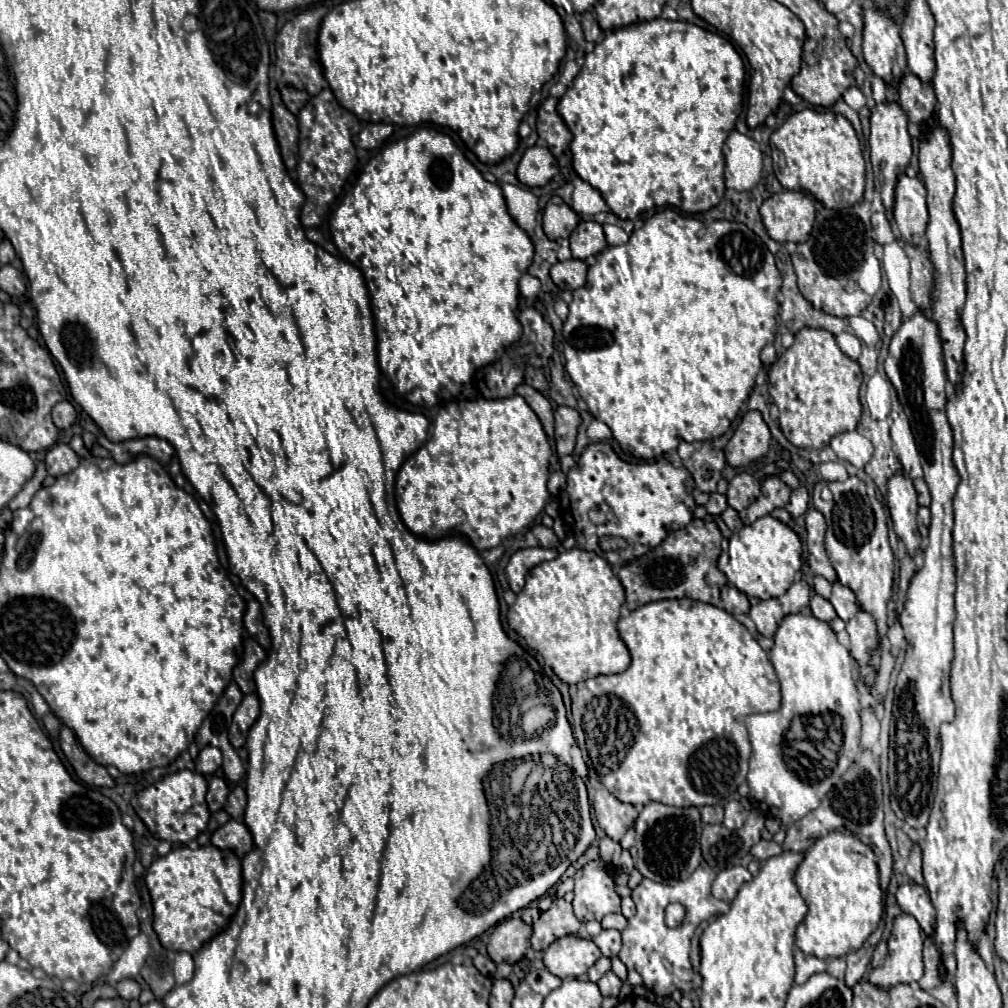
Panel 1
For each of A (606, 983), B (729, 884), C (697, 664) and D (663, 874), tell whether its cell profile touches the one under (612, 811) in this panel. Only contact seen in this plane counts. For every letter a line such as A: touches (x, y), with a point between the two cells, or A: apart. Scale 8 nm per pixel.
A: apart
B: apart
C: touches (617, 798)
D: touches (636, 818)

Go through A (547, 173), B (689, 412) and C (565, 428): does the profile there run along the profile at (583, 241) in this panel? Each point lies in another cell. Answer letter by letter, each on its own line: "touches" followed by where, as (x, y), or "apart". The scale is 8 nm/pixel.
A: apart
B: touches (602, 250)
C: apart

